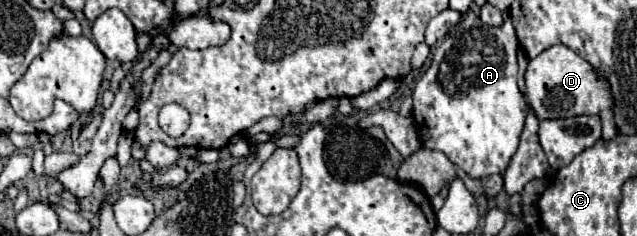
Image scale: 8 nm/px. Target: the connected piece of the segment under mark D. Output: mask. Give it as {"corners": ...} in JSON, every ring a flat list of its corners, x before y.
{"corners":[[564,44,550,46,540,56,532,58,526,70,526,98,538,118,566,118,566,116,600,116,602,136,612,138,618,132,614,122,614,102,608,80,600,78,596,68]]}

